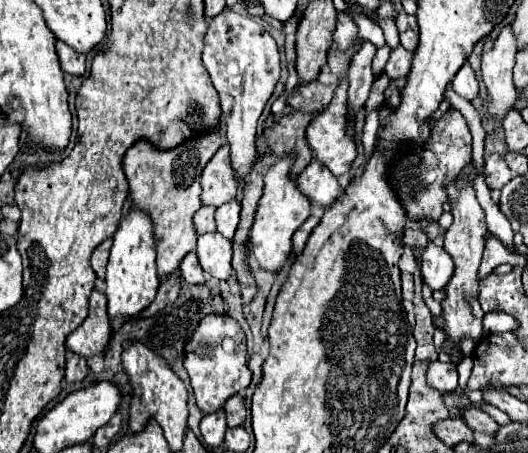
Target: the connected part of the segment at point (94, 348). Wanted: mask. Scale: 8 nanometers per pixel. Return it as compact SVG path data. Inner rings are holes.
M93 289L89 295L87 319L67 335L67 349L81 355L93 357L107 349L111 339L111 321L107 321L107 299L101 291Z

